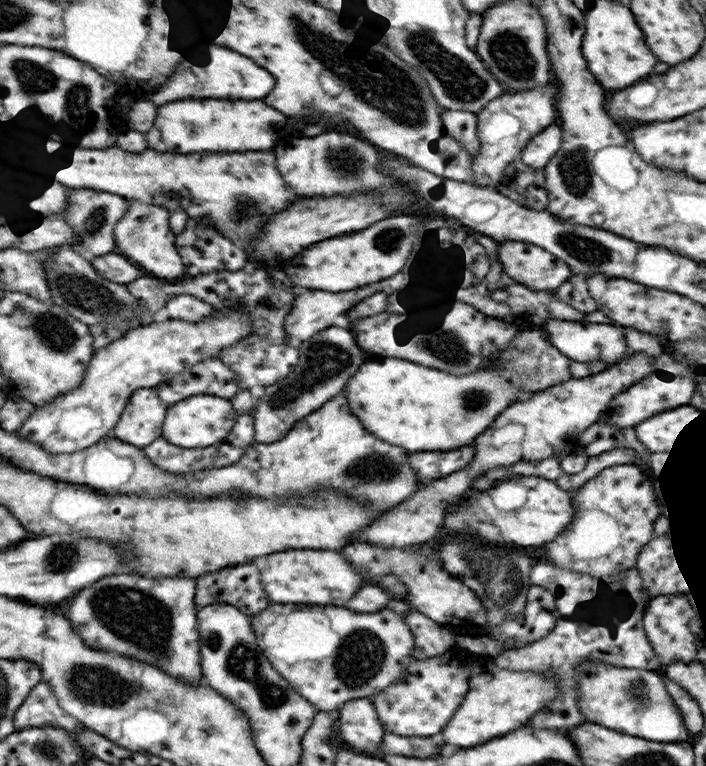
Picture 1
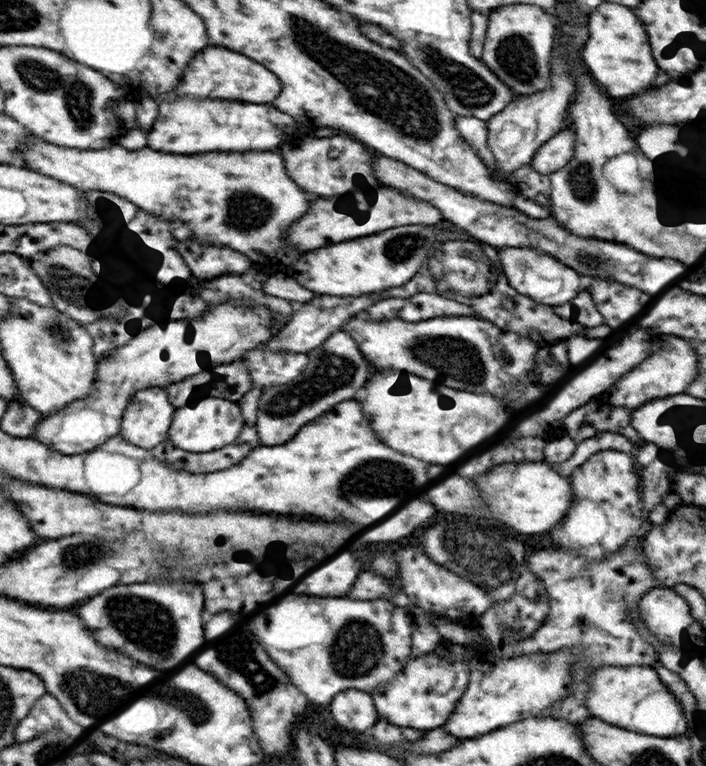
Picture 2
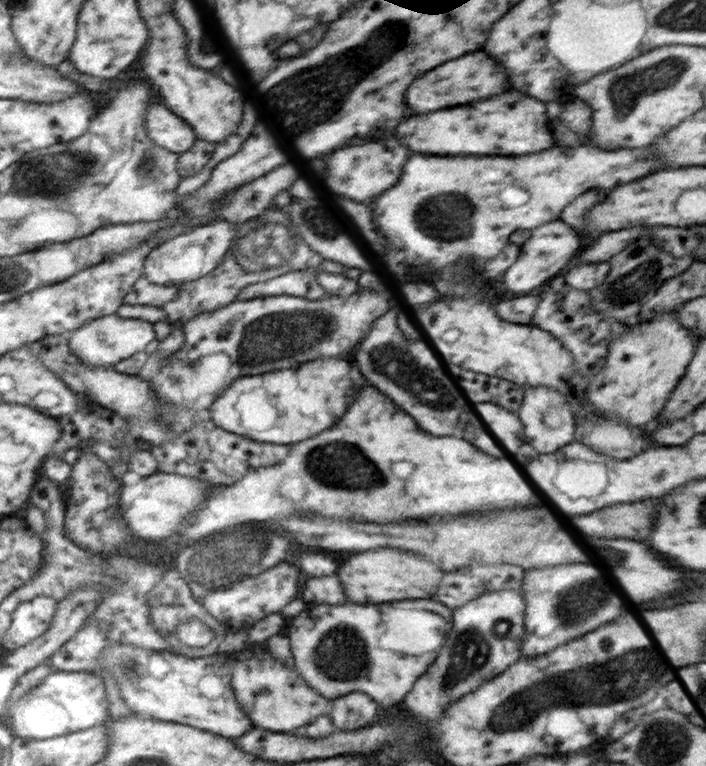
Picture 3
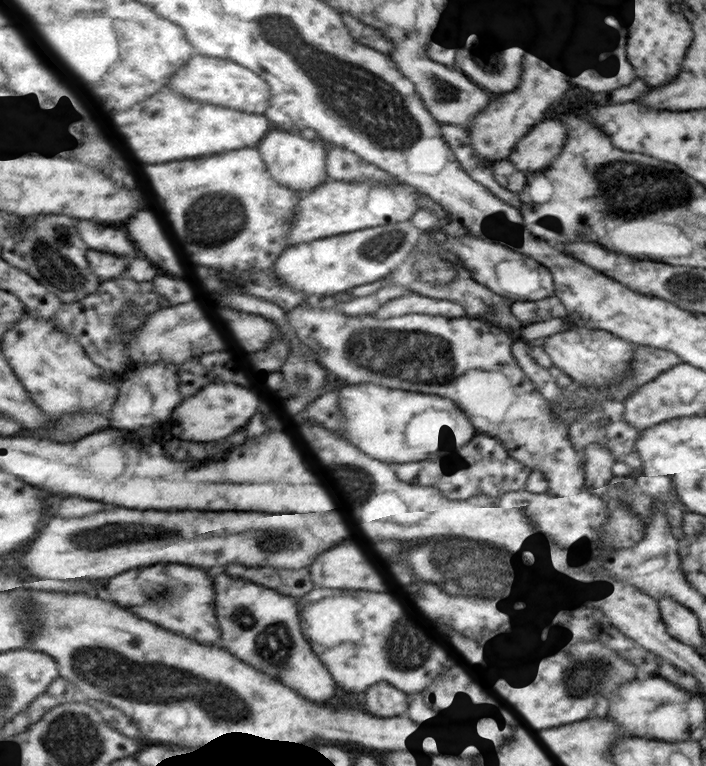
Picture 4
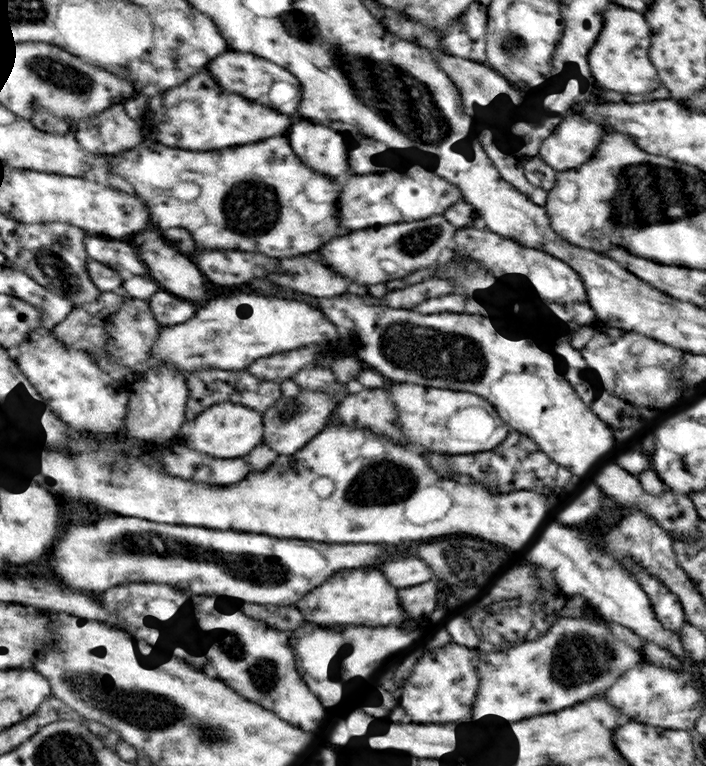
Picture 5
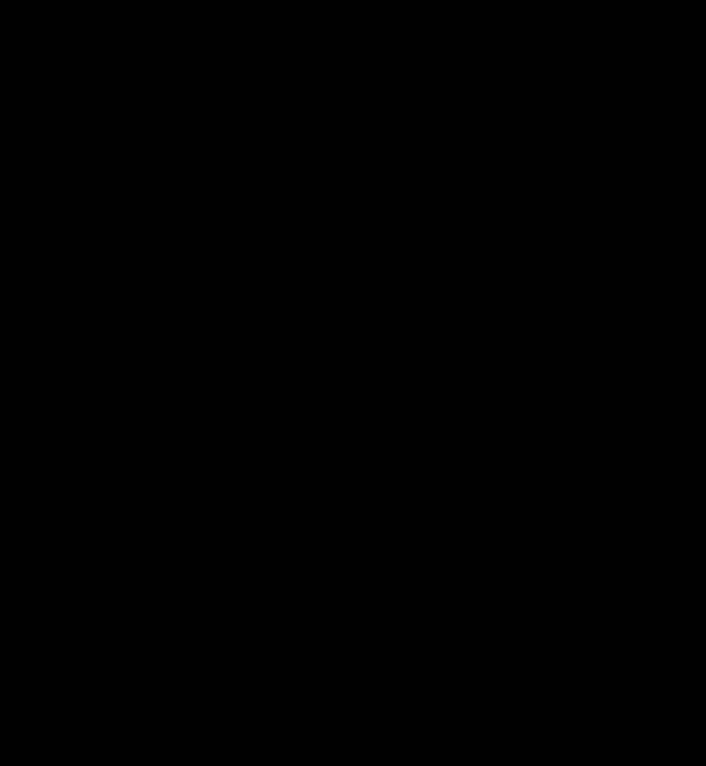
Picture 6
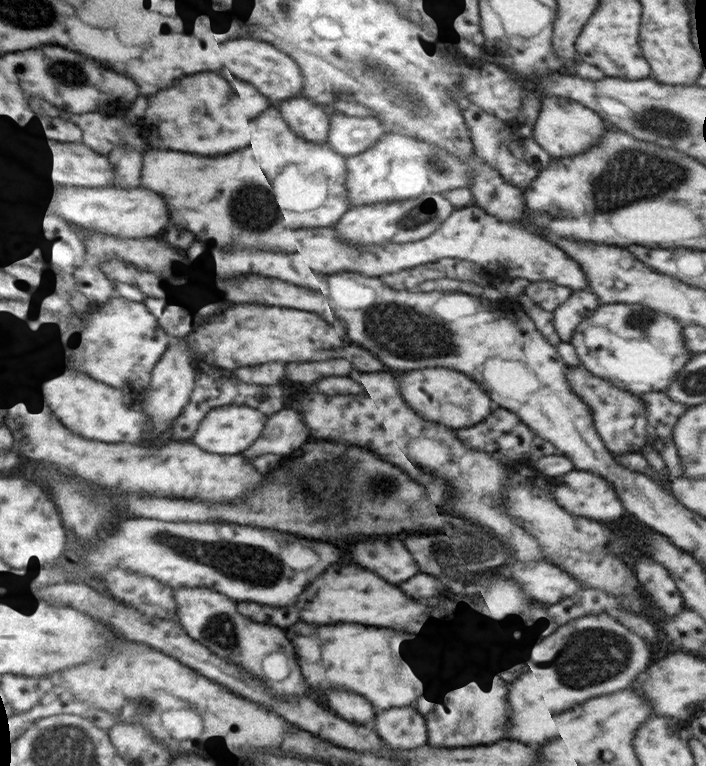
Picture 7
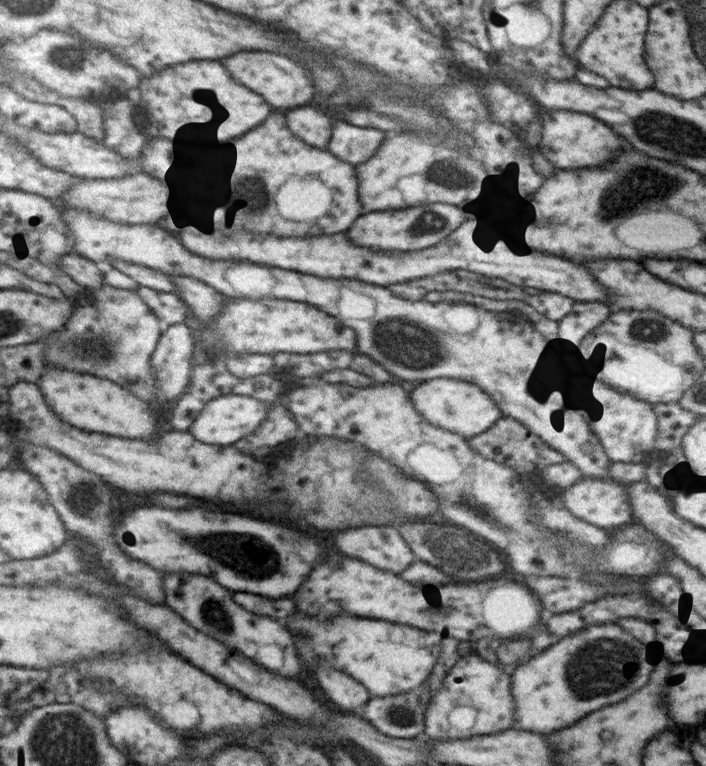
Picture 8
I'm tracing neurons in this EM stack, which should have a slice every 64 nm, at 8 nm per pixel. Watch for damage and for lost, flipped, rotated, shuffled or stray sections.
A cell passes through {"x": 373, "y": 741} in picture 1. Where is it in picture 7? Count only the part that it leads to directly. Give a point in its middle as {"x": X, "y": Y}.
{"x": 351, "y": 707}

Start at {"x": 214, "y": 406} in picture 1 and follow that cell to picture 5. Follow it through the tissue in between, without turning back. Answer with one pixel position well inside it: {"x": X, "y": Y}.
{"x": 228, "y": 430}

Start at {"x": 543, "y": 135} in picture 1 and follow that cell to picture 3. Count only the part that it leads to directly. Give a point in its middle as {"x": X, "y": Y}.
{"x": 170, "y": 131}

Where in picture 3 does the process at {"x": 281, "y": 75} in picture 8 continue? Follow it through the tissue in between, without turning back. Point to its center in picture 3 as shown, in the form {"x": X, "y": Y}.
{"x": 471, "y": 78}

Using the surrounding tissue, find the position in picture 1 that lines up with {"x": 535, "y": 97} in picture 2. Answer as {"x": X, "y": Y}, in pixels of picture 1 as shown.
{"x": 529, "y": 89}

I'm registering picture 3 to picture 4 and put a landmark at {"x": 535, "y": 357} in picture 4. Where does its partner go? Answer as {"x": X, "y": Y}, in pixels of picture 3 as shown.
{"x": 156, "y": 342}

